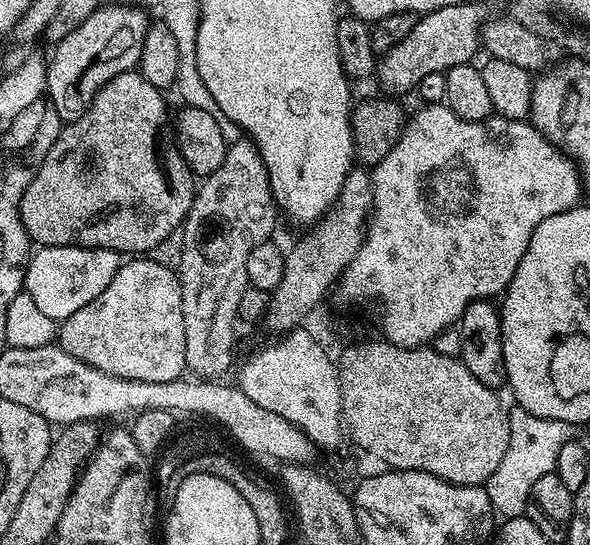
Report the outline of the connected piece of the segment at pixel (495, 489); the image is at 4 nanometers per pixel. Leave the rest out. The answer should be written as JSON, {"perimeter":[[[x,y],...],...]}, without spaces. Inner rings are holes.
{"perimeter":[[[519,406],[508,408],[510,422],[510,446],[506,446],[506,454],[498,465],[498,470],[490,474],[483,488],[492,503],[493,513],[501,517],[522,516],[527,513],[534,490],[534,482],[546,474],[556,471],[558,454],[566,442],[573,439],[573,425],[558,422],[550,418],[538,418],[538,414],[530,414],[530,410]]]}

